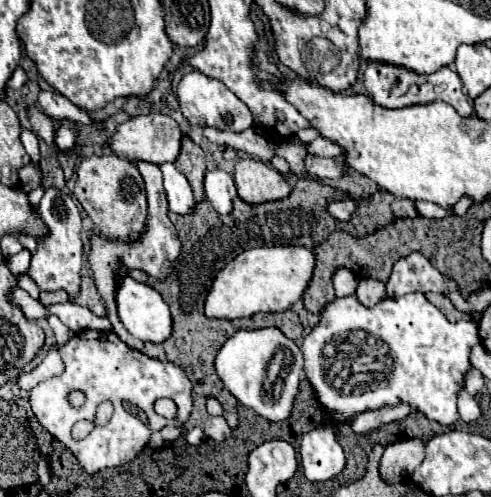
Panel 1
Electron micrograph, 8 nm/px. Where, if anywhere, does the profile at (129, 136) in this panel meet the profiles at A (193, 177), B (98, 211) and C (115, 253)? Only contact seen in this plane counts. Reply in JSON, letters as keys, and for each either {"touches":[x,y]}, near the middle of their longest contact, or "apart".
{"A":{"touches":[179,149]},"B":{"touches":[119,155]},"C":{"touches":[146,160]}}

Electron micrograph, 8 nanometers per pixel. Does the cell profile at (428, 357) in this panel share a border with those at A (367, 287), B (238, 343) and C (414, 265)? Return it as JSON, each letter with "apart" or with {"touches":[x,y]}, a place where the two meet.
{"A":{"touches":[367,305]},"B":{"touches":[303,357]},"C":{"touches":[406,294]}}

